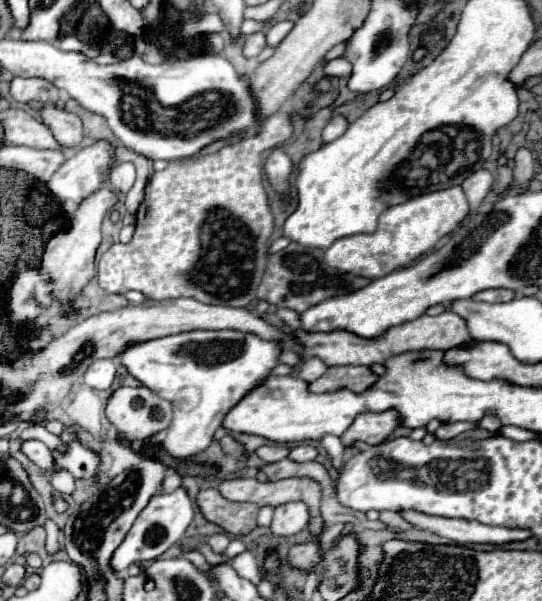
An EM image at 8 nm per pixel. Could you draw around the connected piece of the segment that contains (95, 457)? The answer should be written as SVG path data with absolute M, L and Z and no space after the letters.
M67 434L65 450L51 450L55 466L53 474L67 470L73 478L91 478L99 470L101 456L87 448L75 434Z

